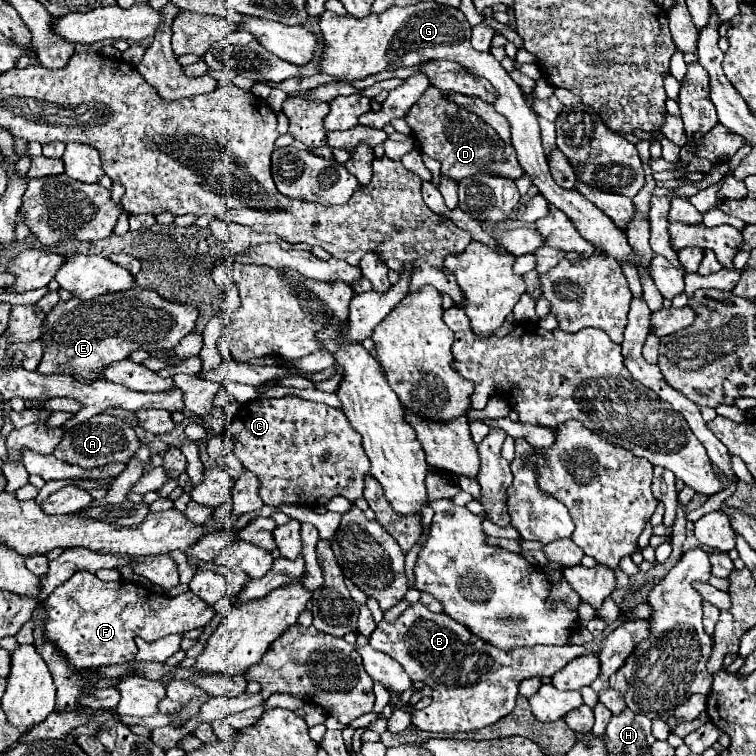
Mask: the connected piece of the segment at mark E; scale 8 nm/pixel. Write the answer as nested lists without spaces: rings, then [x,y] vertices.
[[[128,289],[124,293],[108,293],[98,299],[60,301],[44,321],[42,345],[44,357],[38,367],[42,375],[74,375],[80,373],[94,381],[98,373],[114,361],[128,359],[132,351],[172,349],[178,341],[194,333],[198,309],[194,305],[178,305],[154,293],[152,289]]]

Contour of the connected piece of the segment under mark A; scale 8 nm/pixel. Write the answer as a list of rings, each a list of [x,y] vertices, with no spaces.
[[[100,413],[100,415],[94,415],[92,419],[88,419],[86,423],[80,423],[76,427],[68,429],[64,433],[60,445],[54,449],[54,457],[60,461],[66,461],[66,463],[72,463],[72,465],[80,465],[84,469],[92,469],[92,467],[102,467],[102,465],[114,463],[114,461],[128,463],[138,447],[140,447],[140,441],[138,441],[134,429],[126,421]]]

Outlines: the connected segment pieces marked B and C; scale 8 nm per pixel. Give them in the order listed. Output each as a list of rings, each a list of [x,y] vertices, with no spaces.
[[[412,603],[392,623],[380,621],[370,635],[370,645],[396,659],[410,681],[422,681],[432,689],[432,703],[422,711],[414,711],[412,705],[402,703],[400,693],[388,691],[394,709],[408,711],[410,723],[416,729],[434,733],[474,731],[496,723],[512,713],[520,681],[528,677],[552,677],[570,659],[592,653],[580,645],[536,645],[502,651],[478,639],[446,613],[432,613],[422,603]]]
[[[284,395],[278,399],[256,399],[240,407],[240,411],[230,419],[228,431],[234,441],[234,455],[248,471],[258,477],[258,495],[266,505],[278,507],[282,503],[294,503],[320,507],[326,505],[334,495],[342,495],[354,503],[364,493],[364,477],[370,473],[370,461],[362,449],[360,433],[348,425],[342,409],[304,401],[294,395]]]

